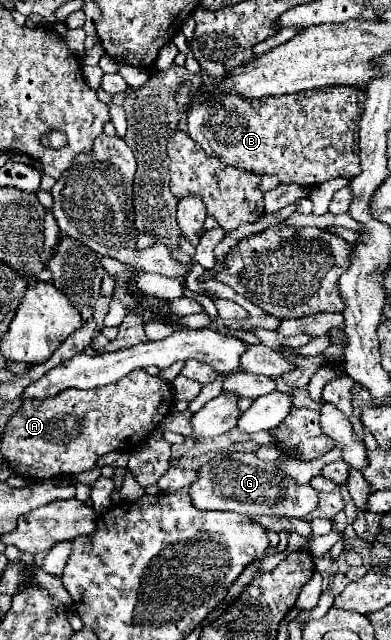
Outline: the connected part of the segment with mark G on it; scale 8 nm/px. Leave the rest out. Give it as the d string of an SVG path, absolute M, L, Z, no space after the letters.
M222 453L222 459L212 459L198 471L198 481L190 487L190 497L198 509L234 511L240 515L276 515L276 517L306 517L318 505L318 491L310 485L298 485L290 475L282 473L274 461L260 461L254 453Z

